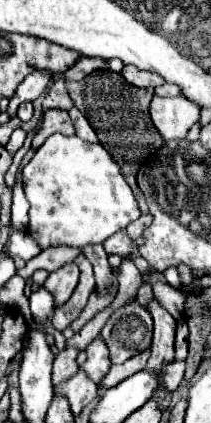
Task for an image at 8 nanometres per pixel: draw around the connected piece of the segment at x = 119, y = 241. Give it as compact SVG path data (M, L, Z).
M119 231L119 233L113 235L111 239L107 239L107 241L103 243L103 247L105 247L105 251L107 251L109 255L121 255L121 257L131 257L133 251L135 251L135 245L133 245L133 241L127 237L125 231Z

